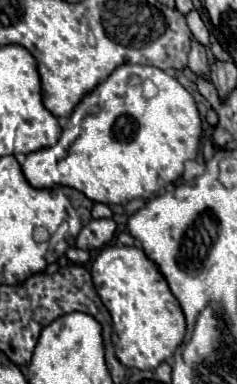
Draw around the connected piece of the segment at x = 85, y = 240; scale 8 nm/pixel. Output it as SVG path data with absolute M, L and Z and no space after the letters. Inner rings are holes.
M90 220L80 230L80 234L76 236L76 248L82 248L82 250L98 250L106 242L110 242L114 230L116 230L114 220Z

